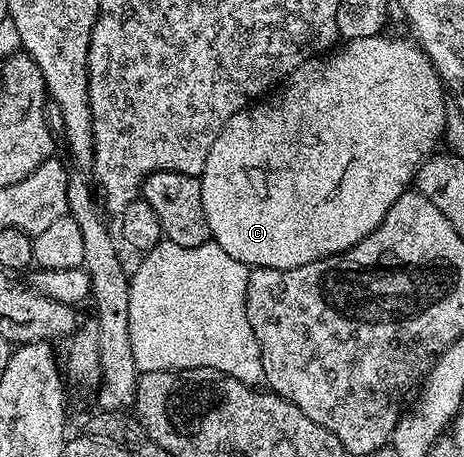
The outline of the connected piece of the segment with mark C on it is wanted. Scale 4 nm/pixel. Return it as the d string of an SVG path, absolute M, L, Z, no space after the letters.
M386 36L346 41L343 49L338 47L325 55L311 57L309 61L296 67L296 71L289 73L286 80L273 92L247 105L236 115L232 115L228 123L224 123L220 135L216 135L216 143L212 143L212 151L208 151L208 163L204 163L200 180L204 195L204 215L208 219L213 244L228 251L232 259L240 259L240 263L255 269L291 269L343 253L372 235L372 231L380 227L384 215L388 215L392 203L396 203L396 199L400 199L400 195L411 188L412 182L417 178L418 168L435 152L434 144L443 140L448 116L448 97L438 72L434 70L434 64L421 47L410 39L401 41L398 37Z

